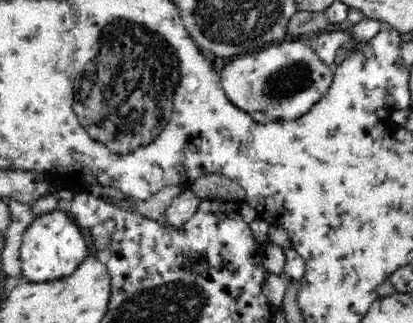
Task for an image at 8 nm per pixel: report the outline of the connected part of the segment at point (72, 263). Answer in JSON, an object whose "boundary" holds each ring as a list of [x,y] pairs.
{"boundary":[[[57,210],[52,214],[40,215],[23,236],[21,274],[26,276],[30,283],[60,282],[74,275],[91,253],[85,231],[76,225],[68,213]]]}

